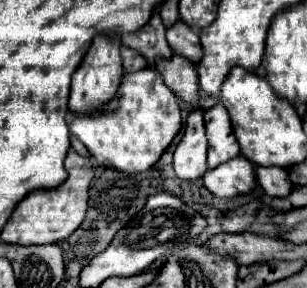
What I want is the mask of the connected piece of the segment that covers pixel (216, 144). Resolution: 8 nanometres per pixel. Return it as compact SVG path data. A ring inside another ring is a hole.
M215 105L205 111L205 129L209 139L209 169L233 159L239 155L239 143L233 137L229 113L223 105Z

